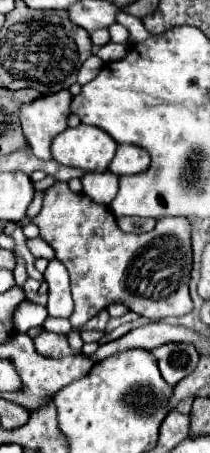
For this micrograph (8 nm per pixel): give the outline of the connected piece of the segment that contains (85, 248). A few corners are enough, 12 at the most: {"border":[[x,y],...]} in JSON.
{"border":[[43,192],[31,222],[71,276],[95,296],[151,322],[193,310],[191,224],[125,234],[107,206]]}

